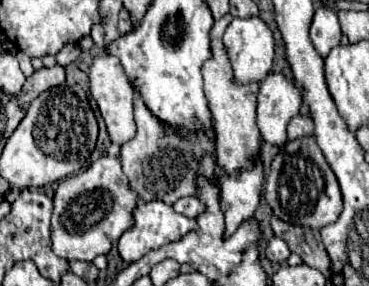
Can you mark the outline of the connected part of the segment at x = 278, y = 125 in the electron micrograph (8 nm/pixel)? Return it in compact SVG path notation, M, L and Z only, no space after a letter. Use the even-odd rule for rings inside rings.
M269 73L261 81L257 125L265 143L281 147L287 141L287 123L299 113L301 89L281 73Z

